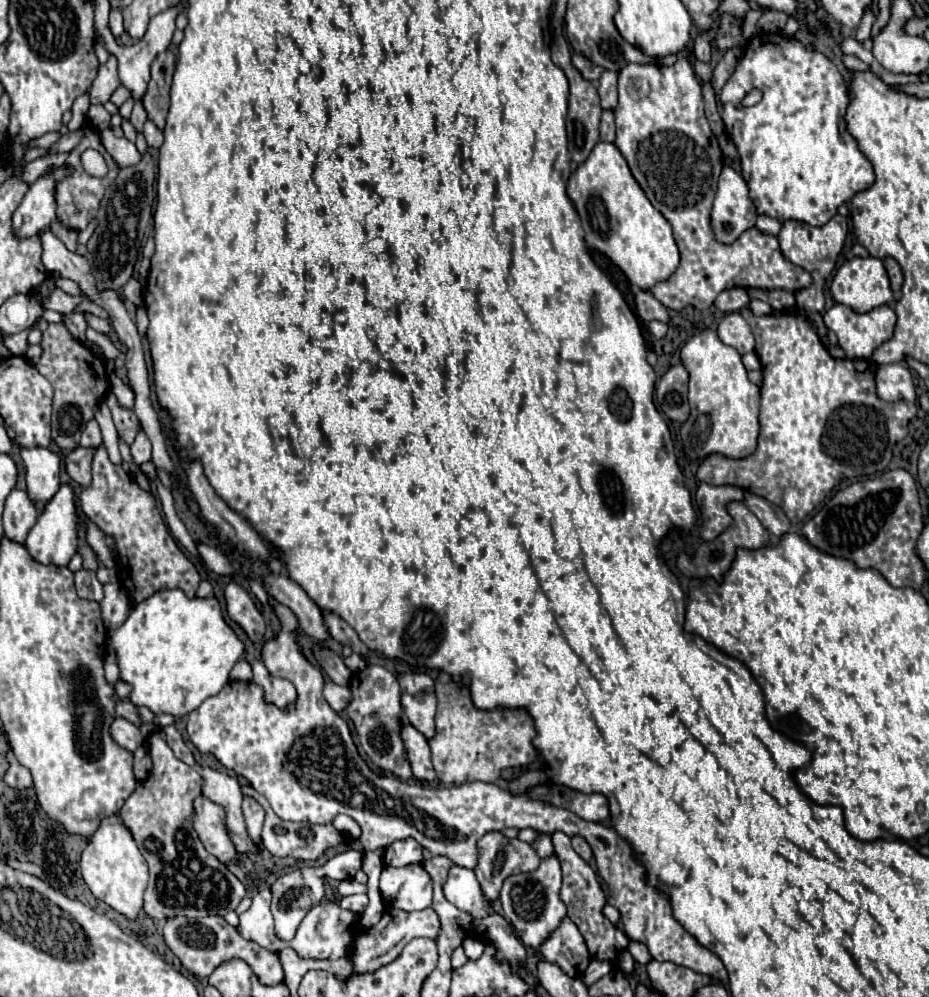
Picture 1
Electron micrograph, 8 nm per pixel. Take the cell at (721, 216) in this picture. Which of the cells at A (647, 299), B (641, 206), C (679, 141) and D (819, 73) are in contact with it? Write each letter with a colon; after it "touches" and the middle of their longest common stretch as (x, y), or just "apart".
A: apart
B: apart
C: touches (710, 217)
D: touches (748, 194)

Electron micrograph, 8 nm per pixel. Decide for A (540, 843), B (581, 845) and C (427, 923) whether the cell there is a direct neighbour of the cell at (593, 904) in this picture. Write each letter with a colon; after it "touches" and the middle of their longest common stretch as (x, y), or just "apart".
A: touches (552, 844)
B: touches (578, 853)
C: apart

